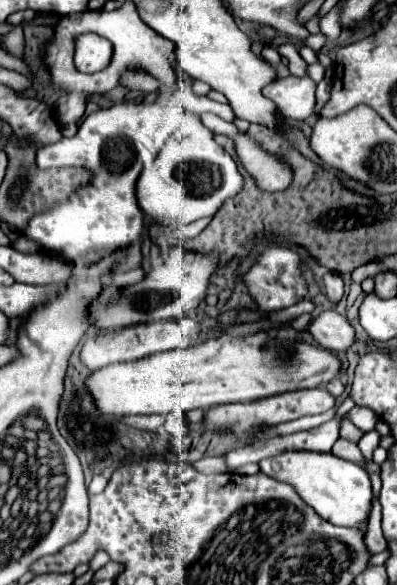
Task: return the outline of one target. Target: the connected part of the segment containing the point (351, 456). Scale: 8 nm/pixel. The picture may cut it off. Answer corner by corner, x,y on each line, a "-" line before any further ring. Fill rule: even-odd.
339,438
331,450
333,454
346,460
350,460
363,467
365,458
358,445
344,438

